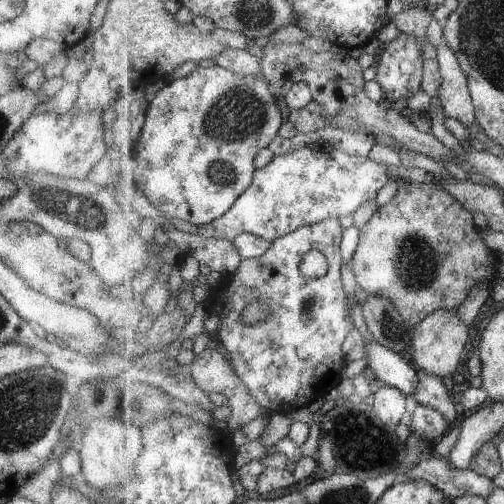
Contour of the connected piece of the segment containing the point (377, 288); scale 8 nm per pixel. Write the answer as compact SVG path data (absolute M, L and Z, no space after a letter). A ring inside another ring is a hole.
M399 181L399 187L396 195L386 204L380 206L372 217L359 228L359 243L351 258L351 269L354 272L357 286L359 286L367 294L381 295L394 302L394 305L401 313L403 320L407 321L413 328L417 326L429 313L434 313L439 309L453 310L459 308L463 304L463 300L467 298L469 290L477 284L477 281L483 278L489 278L495 274L495 252L485 246L483 238L477 234L477 226L474 221L474 214L464 205L459 202L452 194L449 194L441 185L437 183L418 183Z

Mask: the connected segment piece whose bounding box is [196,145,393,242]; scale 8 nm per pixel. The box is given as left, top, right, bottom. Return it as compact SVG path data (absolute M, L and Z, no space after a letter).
M309 145L293 148L258 168L250 188L237 202L222 217L200 225L196 234L206 239L233 241L240 233L251 233L275 242L302 226L353 214L365 202L375 201L379 190L391 179L385 165L367 156L351 156L335 149L322 152Z

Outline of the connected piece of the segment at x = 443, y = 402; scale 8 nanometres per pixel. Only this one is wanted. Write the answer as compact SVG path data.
M420 370L418 379L416 391L411 397L423 406L443 411L450 423L454 423L455 420L460 418L459 409L457 410L455 402L451 400L449 390L443 384L441 377L428 373L426 370Z

